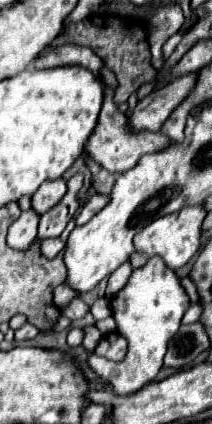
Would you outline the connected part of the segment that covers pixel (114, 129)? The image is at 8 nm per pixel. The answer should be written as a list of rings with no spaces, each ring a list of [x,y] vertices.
[[[106,88],[106,96],[104,96],[104,108],[100,112],[100,120],[98,120],[98,126],[96,126],[96,132],[92,132],[90,140],[88,140],[88,148],[86,152],[90,154],[92,160],[96,160],[100,166],[104,166],[106,170],[110,172],[116,172],[116,174],[122,174],[122,172],[128,172],[132,170],[138,160],[144,156],[144,154],[152,154],[152,152],[160,152],[160,150],[166,150],[168,146],[172,146],[172,140],[166,138],[164,134],[160,132],[132,132],[132,128],[128,126],[128,116],[118,112],[116,104],[112,102],[110,98],[110,88]]]

